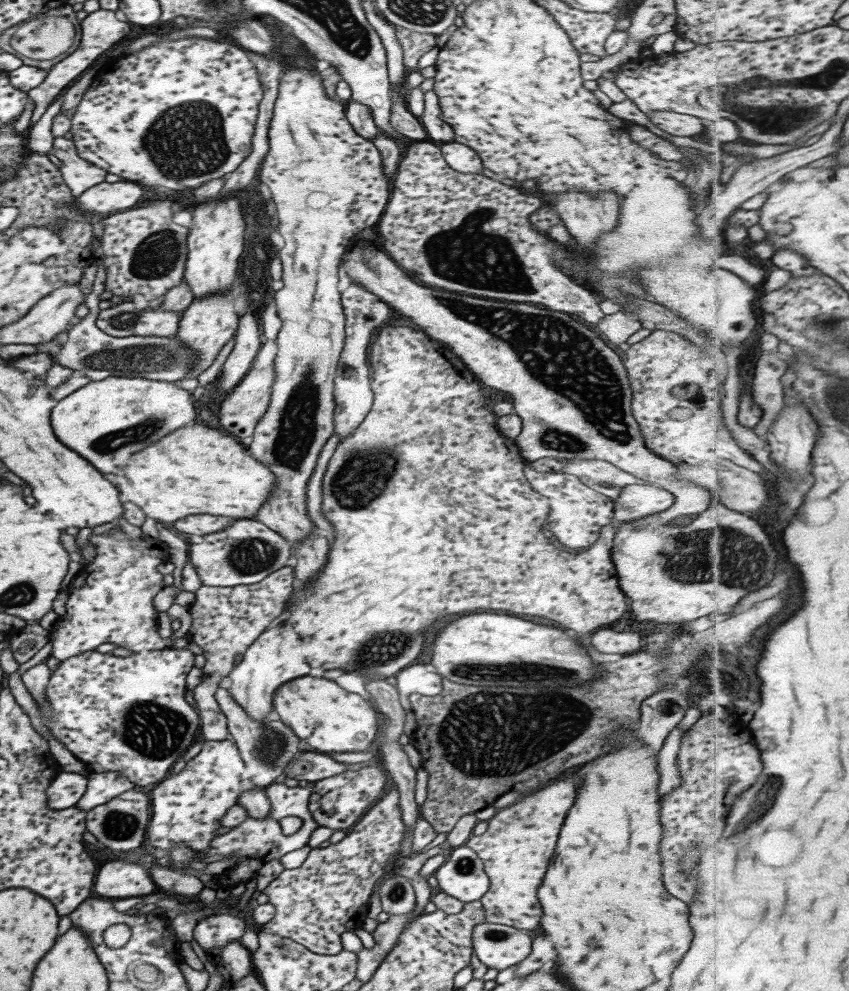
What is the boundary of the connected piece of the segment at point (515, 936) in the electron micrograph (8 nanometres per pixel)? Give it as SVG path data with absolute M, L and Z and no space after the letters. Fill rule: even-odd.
M483 921L472 928L471 943L481 964L500 971L529 954L531 938L511 926Z

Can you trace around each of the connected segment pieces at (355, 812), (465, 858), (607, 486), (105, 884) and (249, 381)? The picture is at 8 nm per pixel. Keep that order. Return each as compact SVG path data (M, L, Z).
M379 764L363 766L355 770L345 770L311 785L307 810L311 819L321 827L331 831L342 831L355 825L368 809L383 796L387 786L387 771Z
M465 846L453 849L433 876L437 879L436 891L462 903L478 901L488 889L481 859Z
M569 460L563 461L563 464L563 473L576 476L581 484L585 484L591 490L612 500L617 498L620 489L624 486L643 482L643 480L599 460Z
M111 860L99 863L93 881L93 892L100 898L116 900L151 894L157 890L149 872L135 862Z
M272 364L257 370L250 368L221 402L221 428L237 438L247 438L253 434L259 417L267 412L270 387L275 379Z

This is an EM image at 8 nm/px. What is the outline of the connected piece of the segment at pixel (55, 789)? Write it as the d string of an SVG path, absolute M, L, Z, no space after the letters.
M57 772L47 785L47 808L61 810L73 807L87 788L87 777L73 772Z

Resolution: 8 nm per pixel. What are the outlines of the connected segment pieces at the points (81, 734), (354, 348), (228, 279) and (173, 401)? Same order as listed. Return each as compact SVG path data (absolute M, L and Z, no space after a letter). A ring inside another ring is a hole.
M165 648L161 650L142 651L141 653L131 653L129 656L119 657L111 653L99 653L96 650L87 651L73 657L60 661L55 670L51 671L49 681L45 685L45 700L49 702L49 717L41 717L43 726L47 732L59 740L69 752L79 760L90 773L99 772L119 772L129 782L139 787L147 784L157 784L163 780L171 771L172 765L181 758L188 747L194 742L199 733L200 721L198 714L185 701L183 697L185 689L185 676L193 666L194 654L188 649Z
M353 280L349 283L348 288L340 293L340 304L345 318L344 342L336 365L336 378L332 380L335 403L332 434L337 434L339 440L343 440L355 430L359 422L365 418L365 414L369 412L372 393L369 386L370 380L367 379L367 376L371 370L365 364L365 360L368 358L368 339L377 328L386 326L387 320L392 316L393 309L380 301L375 294L357 286L357 282L353 282Z
M218 198L213 202L197 204L191 212L191 228L185 240L187 258L183 279L189 284L193 299L231 290L236 284L237 258L243 250L243 220L235 198Z
M107 376L103 380L89 381L82 388L56 401L55 406L51 408L49 424L55 438L63 446L71 448L79 456L83 456L93 468L107 474L109 462L113 458L119 458L121 464L129 454L145 448L147 444L157 442L167 432L191 422L195 418L195 413L191 392L182 390L173 383L127 376Z

